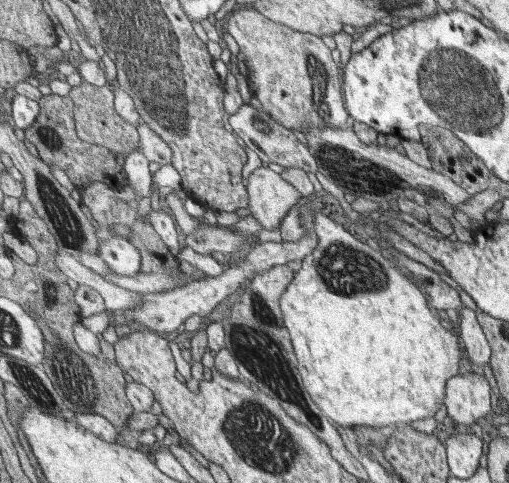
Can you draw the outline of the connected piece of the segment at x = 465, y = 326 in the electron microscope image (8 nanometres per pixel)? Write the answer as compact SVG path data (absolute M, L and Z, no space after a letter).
M464 306L460 310L459 334L462 338L462 345L468 353L470 361L474 365L483 367L484 364L489 364L490 348L477 322L477 310L473 311Z

